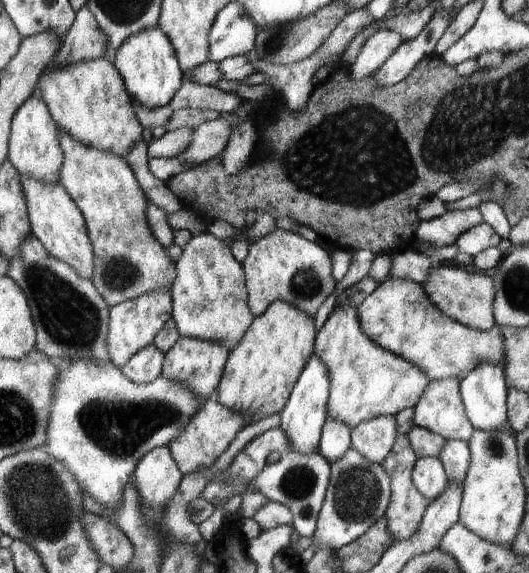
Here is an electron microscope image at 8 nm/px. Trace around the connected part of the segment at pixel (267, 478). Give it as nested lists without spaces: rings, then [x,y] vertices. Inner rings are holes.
[[[292,450],[278,458],[276,463],[266,463],[262,471],[245,484],[254,486],[268,501],[282,504],[290,510],[294,517],[292,527],[306,546],[317,530],[317,517],[329,482],[329,463],[319,453],[301,454]]]

